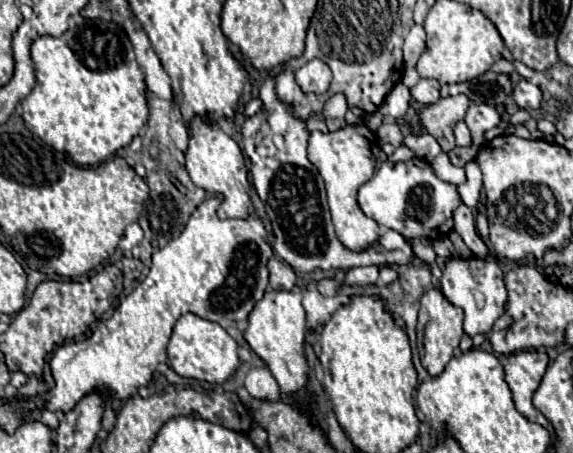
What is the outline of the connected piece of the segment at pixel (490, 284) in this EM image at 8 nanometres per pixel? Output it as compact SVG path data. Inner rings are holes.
M452 258L448 260L442 278L440 278L440 288L444 296L460 306L464 310L464 332L468 336L476 334L490 334L494 322L504 314L504 304L508 302L508 294L504 288L504 274L496 262L488 262L482 258Z

